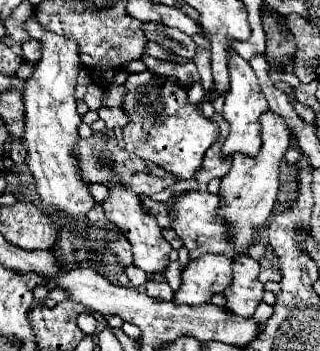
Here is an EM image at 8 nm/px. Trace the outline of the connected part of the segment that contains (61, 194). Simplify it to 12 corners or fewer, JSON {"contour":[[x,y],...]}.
{"contour":[[24,24],[42,58],[24,90],[28,170],[48,208],[84,222],[74,40]]}

